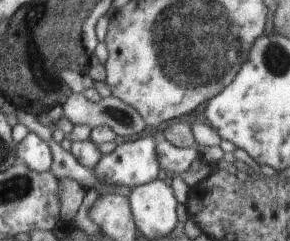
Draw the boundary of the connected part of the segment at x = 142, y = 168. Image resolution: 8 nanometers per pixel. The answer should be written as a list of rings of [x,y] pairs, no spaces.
[[[144,137],[117,145],[108,155],[103,155],[91,168],[99,182],[111,186],[146,185],[157,179],[160,166],[157,162],[157,138]]]

